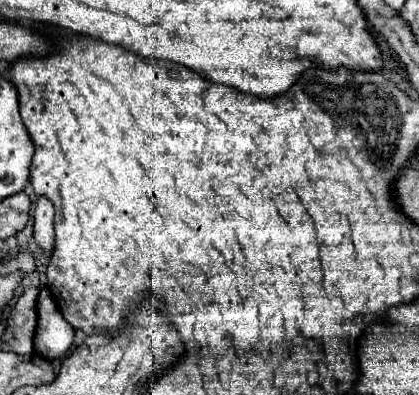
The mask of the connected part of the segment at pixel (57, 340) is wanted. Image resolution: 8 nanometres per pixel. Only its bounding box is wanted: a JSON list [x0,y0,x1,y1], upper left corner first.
[35,289,73,359]

